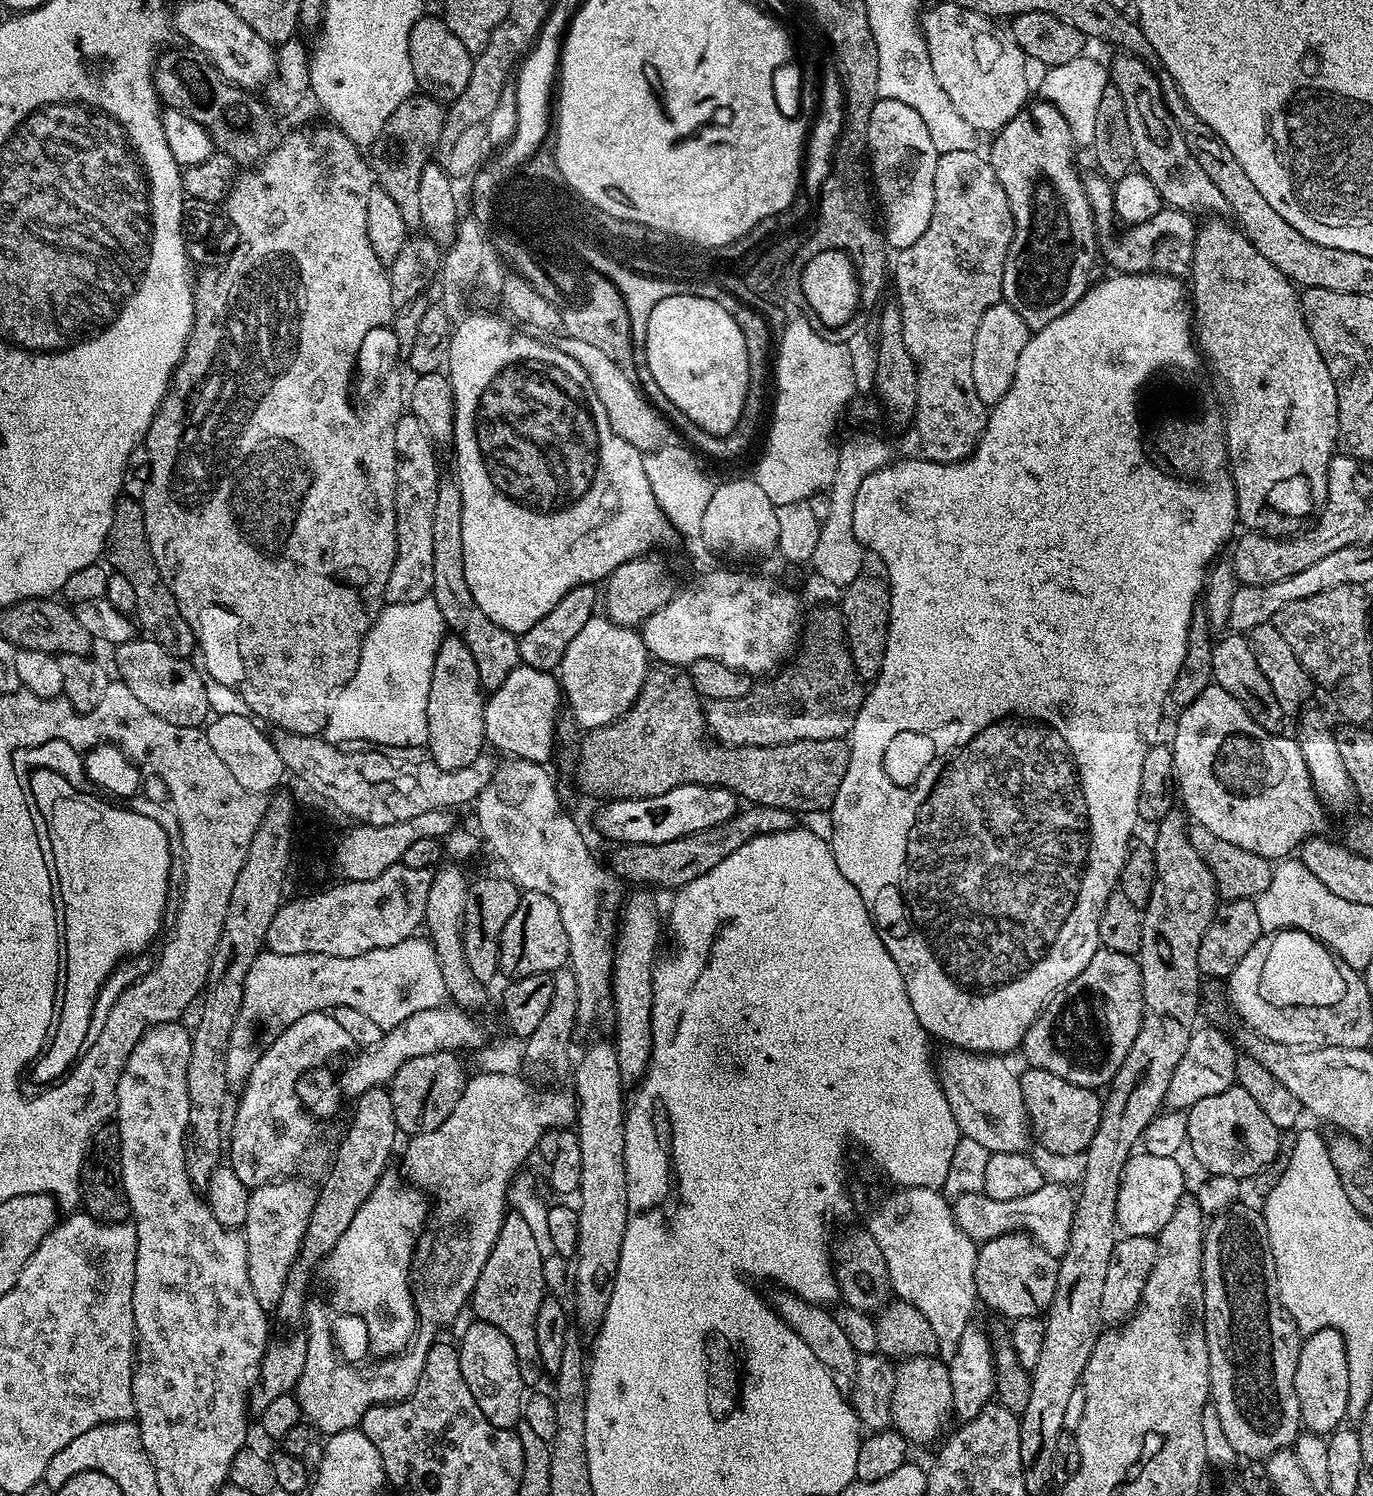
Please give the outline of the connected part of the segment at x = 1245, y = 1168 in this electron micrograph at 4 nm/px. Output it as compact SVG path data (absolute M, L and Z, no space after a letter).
M1238 1086L1224 1092L1210 1094L1196 1101L1187 1109L1187 1147L1192 1147L1196 1160L1213 1176L1234 1176L1252 1178L1278 1154L1280 1129L1262 1114L1258 1102Z

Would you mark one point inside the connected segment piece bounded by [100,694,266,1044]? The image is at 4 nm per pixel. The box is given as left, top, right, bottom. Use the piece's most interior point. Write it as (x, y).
(218, 817)

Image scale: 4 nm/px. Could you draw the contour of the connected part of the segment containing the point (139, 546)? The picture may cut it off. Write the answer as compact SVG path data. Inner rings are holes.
M128 494L121 495L114 506L114 514L108 531L106 560L119 575L127 578L130 586L134 586L134 598L136 599L134 616L139 627L143 631L145 628L148 631L145 633L151 639L159 642L170 654L185 658L191 657L191 652L195 653L198 648L196 635L190 622L186 622L186 618L182 618L182 610L178 610L175 600L164 587L164 579L156 568L154 554L150 554L144 505L139 499L131 500Z

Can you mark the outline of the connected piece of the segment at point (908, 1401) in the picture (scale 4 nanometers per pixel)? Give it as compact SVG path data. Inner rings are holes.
M910 1356L901 1359L895 1369L891 1427L901 1432L913 1445L928 1444L939 1434L944 1419L950 1416L952 1387L948 1365L936 1356Z

